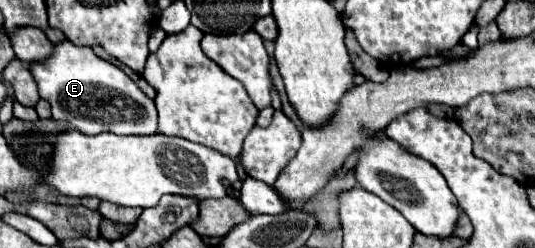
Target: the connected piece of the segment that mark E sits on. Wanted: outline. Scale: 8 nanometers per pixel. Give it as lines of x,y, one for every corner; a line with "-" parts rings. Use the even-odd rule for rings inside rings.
63,39
55,43
49,59
41,59
29,65
29,71
39,87
41,99
51,103
53,119
69,121
77,131
85,135
97,135
103,131
111,131
117,135
151,135
157,133
157,111
153,99
145,97
145,93
115,65
103,61
93,53
91,47
77,47
71,41

